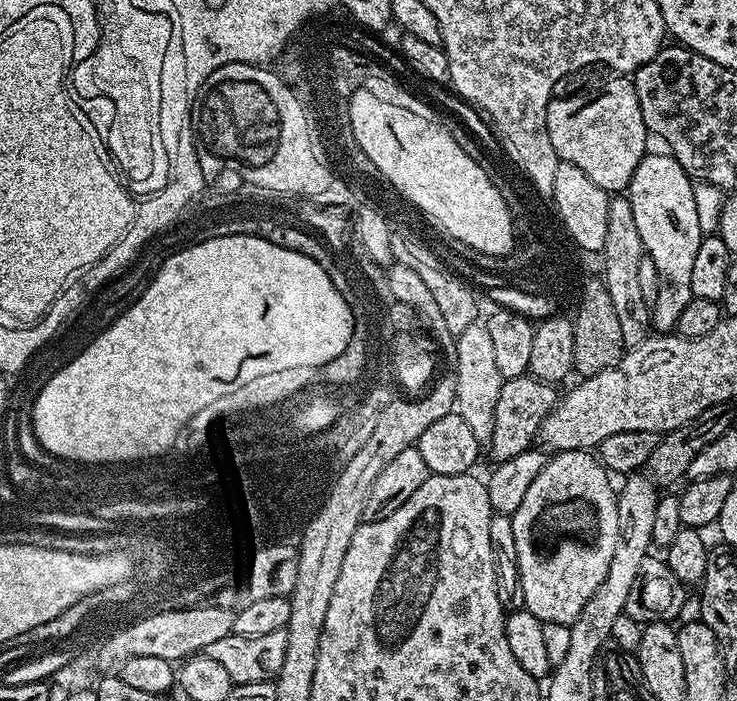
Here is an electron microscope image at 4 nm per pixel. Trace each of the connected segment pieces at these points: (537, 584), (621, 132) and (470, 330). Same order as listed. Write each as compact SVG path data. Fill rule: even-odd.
M591 451L558 452L545 463L544 468L530 482L522 506L513 514L514 546L518 546L518 570L524 595L524 608L539 620L549 624L558 622L571 626L582 614L582 606L594 598L594 590L602 586L610 562L614 559L614 546L618 546L617 489L612 488L609 473Z
M624 74L611 78L593 96L557 95L546 110L546 130L550 134L550 146L554 146L561 160L578 166L602 190L620 194L627 189L634 170L638 170L638 162L649 151L650 133L642 118L635 83Z
M477 322L466 326L462 334L456 337L456 403L455 411L474 430L474 438L486 442L492 436L494 430L494 406L498 406L498 394L504 385L502 374L498 374L498 365L494 355L493 342L484 322Z

